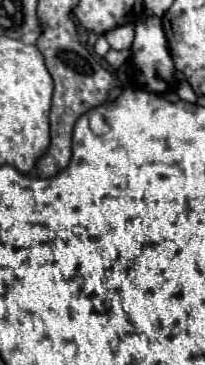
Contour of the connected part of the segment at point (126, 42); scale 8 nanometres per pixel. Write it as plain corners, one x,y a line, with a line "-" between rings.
123,25
123,27
115,27
111,31
105,33
109,45
117,51
121,49
129,49
131,43
133,43
133,27
131,25

